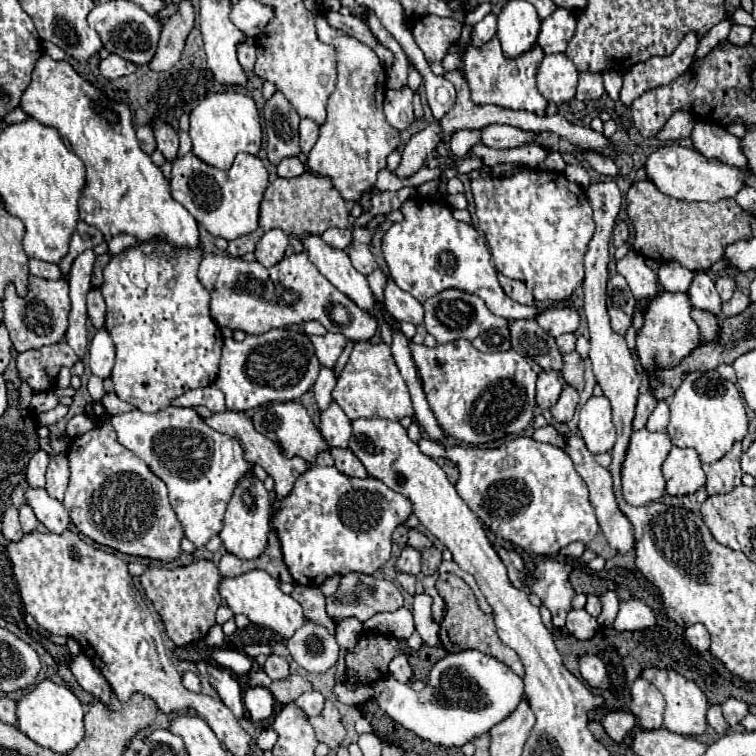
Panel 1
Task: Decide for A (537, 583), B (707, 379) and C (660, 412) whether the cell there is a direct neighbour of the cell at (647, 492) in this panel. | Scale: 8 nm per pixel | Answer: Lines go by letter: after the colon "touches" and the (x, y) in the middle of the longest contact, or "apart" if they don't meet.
A: apart
B: touches (669, 437)
C: touches (654, 430)

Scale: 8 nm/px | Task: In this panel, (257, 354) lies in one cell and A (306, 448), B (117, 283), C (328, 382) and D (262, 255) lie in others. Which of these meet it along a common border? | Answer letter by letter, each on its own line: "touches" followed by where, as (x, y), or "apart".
A: touches (276, 402)
B: touches (220, 360)
C: touches (317, 378)
D: apart

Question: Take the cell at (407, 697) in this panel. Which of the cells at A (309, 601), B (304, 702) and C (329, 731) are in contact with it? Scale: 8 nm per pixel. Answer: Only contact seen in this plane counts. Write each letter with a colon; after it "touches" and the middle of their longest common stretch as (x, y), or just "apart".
A: apart
B: apart
C: apart

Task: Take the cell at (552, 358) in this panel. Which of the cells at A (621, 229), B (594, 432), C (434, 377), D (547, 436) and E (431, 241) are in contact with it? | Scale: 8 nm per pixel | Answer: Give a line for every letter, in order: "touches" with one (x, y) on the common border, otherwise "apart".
A: apart
B: apart
C: touches (520, 354)
D: apart
E: touches (521, 319)

